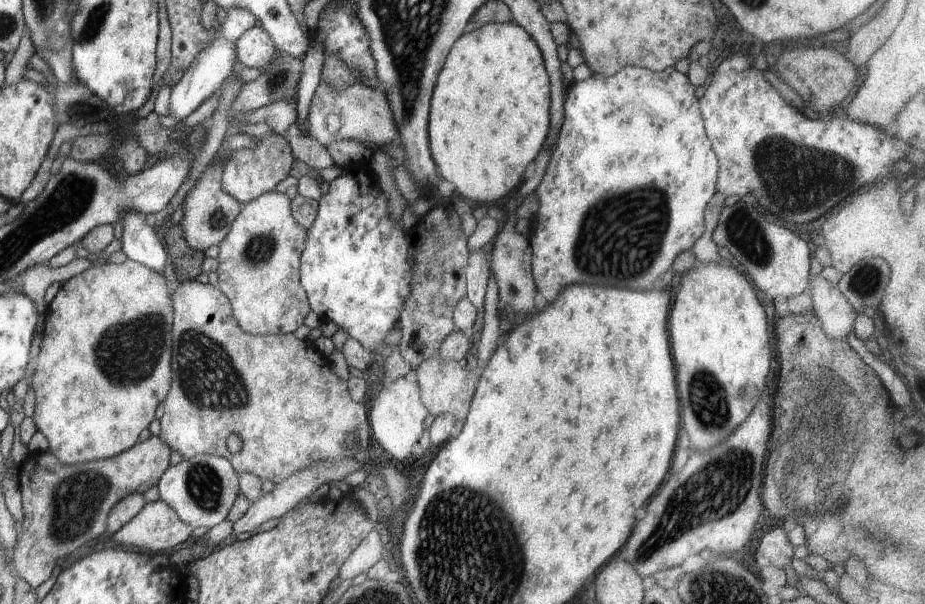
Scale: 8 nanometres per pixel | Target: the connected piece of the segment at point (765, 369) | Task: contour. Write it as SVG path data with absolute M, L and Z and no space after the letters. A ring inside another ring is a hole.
M698 263L694 269L688 269L683 273L680 282L680 290L676 292L674 304L671 305L670 318L668 318L669 339L672 342L672 354L676 366L676 376L678 376L678 396L680 396L680 410L682 410L682 428L686 428L692 450L706 450L719 445L725 438L728 438L734 429L746 420L756 403L762 398L762 388L766 388L766 380L770 374L770 364L772 364L772 346L770 346L770 332L768 332L768 322L766 313L758 300L755 286L750 282L745 273L738 272L732 266L724 266L720 263Z

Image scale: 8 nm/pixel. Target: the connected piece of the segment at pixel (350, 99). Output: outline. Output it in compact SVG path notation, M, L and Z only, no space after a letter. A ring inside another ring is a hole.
M322 79L311 100L307 120L309 122L308 134L325 147L331 142L344 139L354 139L364 144L370 142L379 147L396 142L396 140L401 142L399 130L384 90L365 87L360 82L345 89L336 90L324 83Z

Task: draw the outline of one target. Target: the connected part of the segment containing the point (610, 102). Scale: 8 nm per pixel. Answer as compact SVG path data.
M628 65L612 76L605 77L594 73L590 78L574 81L566 90L564 116L553 155L549 160L542 182L535 192L538 195L540 208L531 222L531 265L537 296L541 301L550 302L563 291L568 284L602 284L602 286L620 286L630 290L650 290L654 280L660 282L664 273L672 266L674 258L682 251L691 250L694 242L704 234L704 210L714 193L717 192L719 179L719 158L714 152L711 140L705 131L701 115L699 98L689 76L674 67L663 71L653 71L634 65Z

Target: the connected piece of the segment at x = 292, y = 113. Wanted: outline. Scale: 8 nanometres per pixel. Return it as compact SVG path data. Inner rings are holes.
M282 99L262 105L259 109L246 115L246 120L252 124L266 121L274 129L274 133L285 135L297 120L297 100Z

